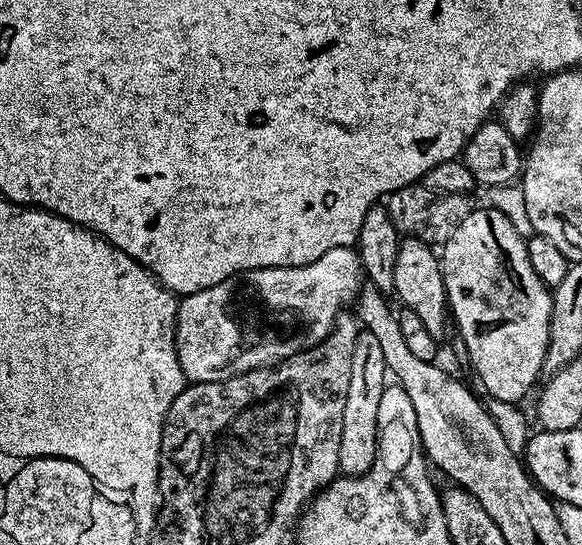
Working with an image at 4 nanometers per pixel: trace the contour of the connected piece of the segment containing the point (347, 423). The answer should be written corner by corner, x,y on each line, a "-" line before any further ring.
361,329
358,340
354,340
354,360
350,364
350,388
346,391
346,412
342,412
342,444
338,444
338,464
340,474
355,476
367,474
376,459
376,435
382,429
382,392
386,385
386,375
389,373
386,360
382,356
382,348
378,345
378,339
368,330

